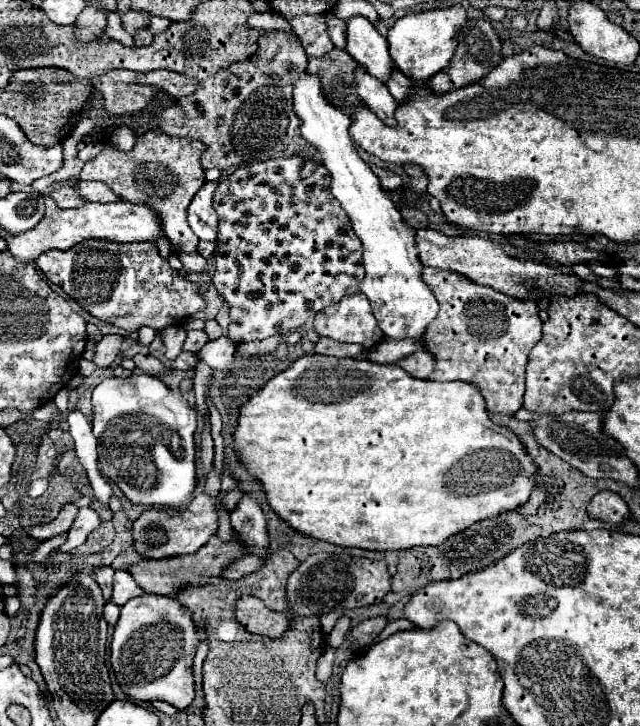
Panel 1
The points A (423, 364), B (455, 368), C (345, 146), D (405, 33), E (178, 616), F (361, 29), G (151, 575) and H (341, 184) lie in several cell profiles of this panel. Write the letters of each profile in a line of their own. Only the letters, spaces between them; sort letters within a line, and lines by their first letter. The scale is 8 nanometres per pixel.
A
B
C H
D
E
F
G

